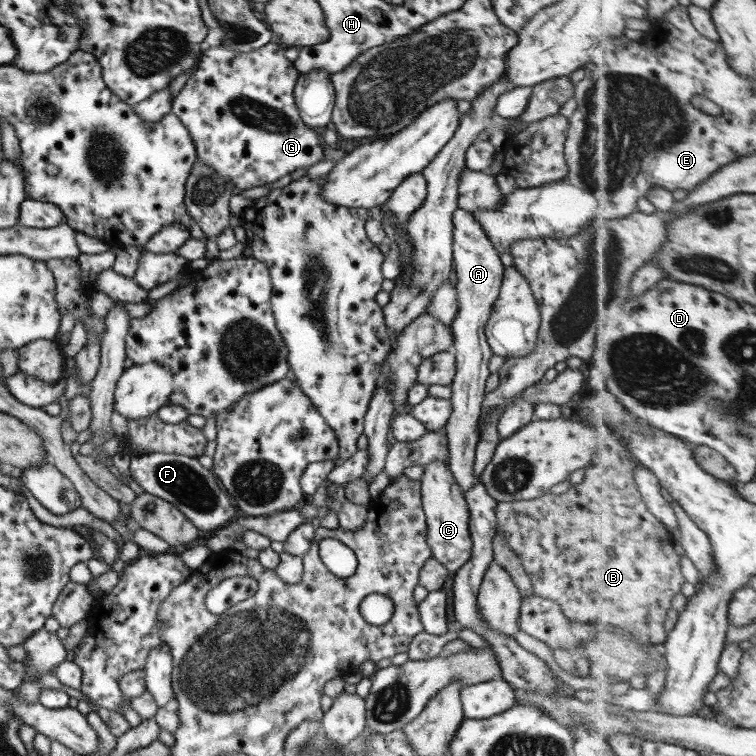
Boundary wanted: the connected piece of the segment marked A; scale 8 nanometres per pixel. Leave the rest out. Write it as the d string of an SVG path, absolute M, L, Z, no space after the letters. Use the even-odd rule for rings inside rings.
M458 208L452 212L452 218L453 276L456 276L456 291L458 291L458 314L451 324L454 332L452 351L456 358L456 374L450 384L452 390L450 402L453 409L445 429L449 449L449 468L460 490L468 493L480 482L473 467L475 449L480 440L478 420L482 417L480 414L482 414L487 378L491 374L488 370L488 361L493 352L485 335L485 326L490 318L492 306L498 298L505 267L472 212Z

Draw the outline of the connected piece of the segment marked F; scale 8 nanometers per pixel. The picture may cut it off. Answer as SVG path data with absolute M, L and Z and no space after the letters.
M161 452L132 457L130 475L144 493L162 498L178 508L198 531L222 529L235 515L229 495L220 488L215 474L200 465L198 458Z

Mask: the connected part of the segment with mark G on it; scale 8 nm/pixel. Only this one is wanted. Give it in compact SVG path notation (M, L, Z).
M266 44L253 52L234 53L224 46L204 49L194 74L173 98L171 113L184 124L194 141L196 161L204 161L218 176L234 182L241 189L270 185L298 168L308 168L324 160L324 147L317 128L310 129L300 119L294 89L299 77L293 62L284 55L287 47Z

